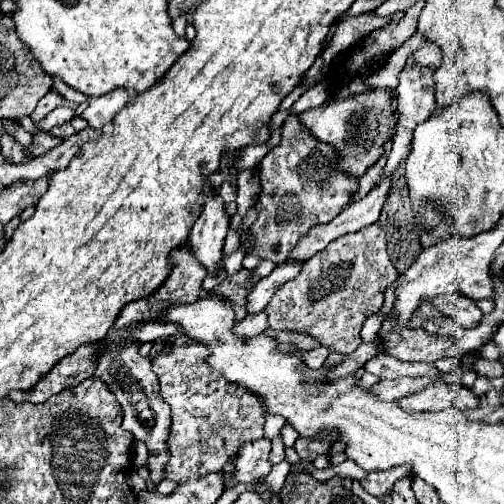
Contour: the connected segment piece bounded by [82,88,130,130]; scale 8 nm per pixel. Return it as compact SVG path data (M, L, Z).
M116 88L114 92L108 92L104 96L90 98L90 104L82 112L82 116L92 128L100 130L104 124L108 124L108 120L112 120L112 116L116 116L116 112L120 112L120 108L124 108L124 104L128 104L128 100L130 94L124 88Z

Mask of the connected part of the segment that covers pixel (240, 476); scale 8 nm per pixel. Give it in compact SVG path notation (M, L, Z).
M262 438L240 448L240 456L236 460L236 470L230 474L236 482L253 482L258 476L264 478L272 470L270 462L270 440Z

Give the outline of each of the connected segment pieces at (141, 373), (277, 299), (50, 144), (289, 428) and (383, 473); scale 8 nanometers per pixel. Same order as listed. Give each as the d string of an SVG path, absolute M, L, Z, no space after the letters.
M112 326L108 330L108 336L104 336L100 340L100 344L106 344L108 356L100 356L100 360L96 364L94 378L98 378L104 384L108 384L108 388L116 394L120 406L124 408L122 428L130 430L136 440L144 440L148 444L148 448L150 448L148 470L150 470L150 476L152 476L154 484L158 484L162 480L164 464L168 462L166 438L170 434L170 408L158 394L158 378L152 372L150 358L140 354L140 342L126 342L122 348L110 350L112 344L116 344L122 338L126 338L128 334L130 334L130 328L114 328Z
M378 222L370 224L368 228L362 228L360 232L340 236L332 240L322 252L314 254L310 260L306 260L302 272L280 286L274 294L274 298L268 302L266 312L268 312L268 326L272 330L300 330L316 336L322 346L330 346L334 352L350 354L354 352L362 340L360 340L360 330L364 320L378 312L382 308L384 300L384 288L392 284L398 278L398 272L394 264L390 262L390 256L386 252L386 234Z
M42 132L42 134L34 136L34 144L32 144L32 148L28 148L28 150L32 152L32 156L38 156L38 154L44 154L44 152L52 150L52 148L54 148L56 144L60 144L60 142L62 142L60 138L50 136L48 132Z
M286 423L280 432L280 437L286 448L293 447L298 436L298 432L296 432L294 427L289 423Z
M398 466L398 468L392 468L392 470L380 470L380 472L370 472L366 478L362 478L362 488L376 496L378 500L382 500L384 496L388 496L388 492L392 492L392 486L396 480L404 478L410 474L410 468L408 466Z

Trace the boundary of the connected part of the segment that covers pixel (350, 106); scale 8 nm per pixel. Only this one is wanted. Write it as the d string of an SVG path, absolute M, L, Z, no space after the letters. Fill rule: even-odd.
M374 88L364 94L348 96L340 102L328 102L324 106L312 108L300 114L300 120L308 126L308 130L322 142L336 146L344 162L340 162L340 170L350 172L352 176L362 176L368 166L372 166L380 154L384 152L384 142L394 136L394 122L396 114L390 106L388 88Z

